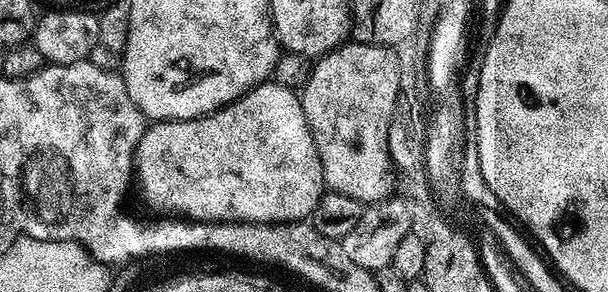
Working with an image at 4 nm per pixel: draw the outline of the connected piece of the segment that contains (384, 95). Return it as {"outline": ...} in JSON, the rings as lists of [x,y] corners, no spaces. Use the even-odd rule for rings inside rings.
{"outline":[[[345,42],[334,51],[319,57],[312,64],[312,72],[299,93],[318,158],[322,162],[325,185],[331,191],[346,194],[371,206],[387,197],[392,188],[392,159],[388,155],[388,132],[394,128],[394,117],[398,112],[400,88],[400,60],[393,49],[378,44]]]}

